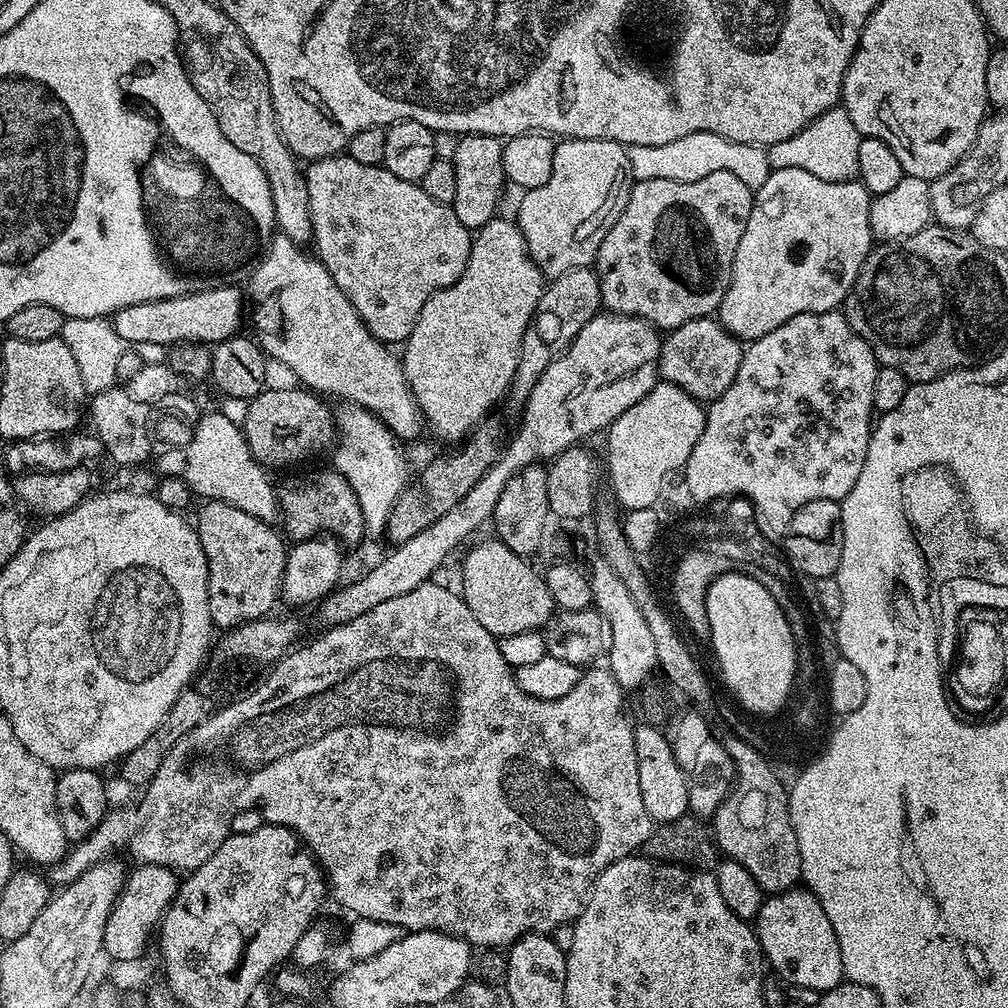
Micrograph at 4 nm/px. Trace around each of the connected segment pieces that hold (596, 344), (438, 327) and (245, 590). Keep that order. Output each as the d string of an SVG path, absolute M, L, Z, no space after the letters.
M597 314L570 342L570 346L538 378L534 390L530 390L530 398L524 404L520 420L520 429L516 432L516 437L507 441L506 447L501 451L499 458L470 486L470 494L454 506L454 510L446 510L438 522L426 526L414 538L406 542L395 545L391 549L389 556L384 556L365 576L357 578L353 584L345 583L337 587L331 596L324 597L319 601L320 620L324 623L325 629L336 628L339 624L354 622L354 618L362 618L366 610L374 610L374 606L382 606L382 602L390 602L390 598L398 598L402 594L410 594L410 590L418 590L418 586L429 583L432 576L444 564L444 559L467 538L471 532L479 530L483 524L487 525L494 514L494 506L498 506L498 498L502 490L506 490L506 482L514 478L523 468L529 464L540 464L541 462L551 462L556 459L559 452L564 452L568 448L584 442L587 436L592 436L595 432L603 433L619 416L626 414L630 406L634 406L658 383L658 369L660 367L660 345L662 343L661 333L652 324L645 320L639 320L637 316L618 316L615 314Z
M494 218L490 222L486 222L472 237L472 253L466 262L466 270L462 270L462 274L458 278L458 282L454 282L450 286L446 286L442 290L435 292L426 302L426 306L422 306L422 314L418 318L418 322L414 326L414 330L402 348L402 363L404 373L406 374L406 382L408 389L416 395L416 405L420 408L421 417L426 421L426 428L433 432L440 440L456 440L460 442L471 433L472 429L493 411L492 408L496 403L505 399L506 393L512 386L512 379L516 373L518 366L518 358L520 357L520 347L522 346L522 338L526 334L526 326L530 322L530 318L534 314L534 310L538 306L538 302L542 298L546 287L546 277L541 272L540 267L528 255L528 247L522 238L520 228L516 225L515 219L500 220Z
M217 500L201 505L200 513L194 519L194 527L208 563L208 601L213 625L217 629L227 630L240 624L249 624L251 620L265 619L273 611L271 608L275 606L276 600L278 604L281 599L280 583L288 557L285 537L279 531L276 533L277 529L273 525L263 524L258 518L246 514L246 510L238 510L238 506Z

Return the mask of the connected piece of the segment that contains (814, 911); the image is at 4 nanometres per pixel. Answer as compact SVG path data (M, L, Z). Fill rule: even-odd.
M797 886L769 895L755 918L754 927L767 967L771 971L773 968L781 981L788 980L791 986L810 986L810 990L823 994L845 979L838 934L834 934L822 902L807 887Z

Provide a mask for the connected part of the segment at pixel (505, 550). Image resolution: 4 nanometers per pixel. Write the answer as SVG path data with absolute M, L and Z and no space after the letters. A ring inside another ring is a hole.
M495 538L484 540L476 544L464 556L464 565L460 568L459 591L464 597L466 606L470 606L470 614L478 618L478 623L494 637L509 636L510 634L522 634L543 629L557 611L554 598L550 598L550 590L546 590L546 582L539 571L531 568L525 557L514 554L510 546L506 546Z

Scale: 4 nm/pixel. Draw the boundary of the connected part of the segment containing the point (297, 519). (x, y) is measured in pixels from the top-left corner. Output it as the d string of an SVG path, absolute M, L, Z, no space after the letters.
M328 468L321 472L308 472L305 476L292 476L284 485L279 485L283 531L289 537L292 535L291 539L296 542L327 534L339 540L341 545L356 544L365 539L361 507L344 474Z

